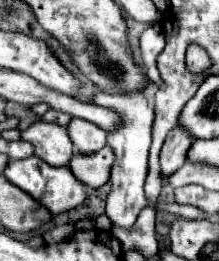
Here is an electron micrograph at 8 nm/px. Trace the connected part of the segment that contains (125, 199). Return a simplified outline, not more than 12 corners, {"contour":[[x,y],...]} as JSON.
{"contour":[[144,90],[104,94],[120,116],[106,216],[130,228],[148,206],[154,122]]}

